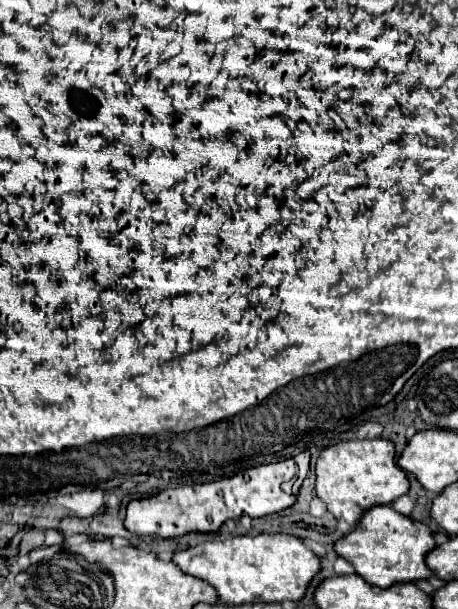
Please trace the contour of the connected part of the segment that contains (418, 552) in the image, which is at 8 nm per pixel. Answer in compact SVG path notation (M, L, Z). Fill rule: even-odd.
M372 506L362 514L350 534L336 540L334 550L338 556L348 560L354 566L356 574L360 574L366 582L388 588L396 582L414 582L428 578L432 572L424 564L424 556L434 546L436 542L432 532L422 522L398 514L392 506Z

